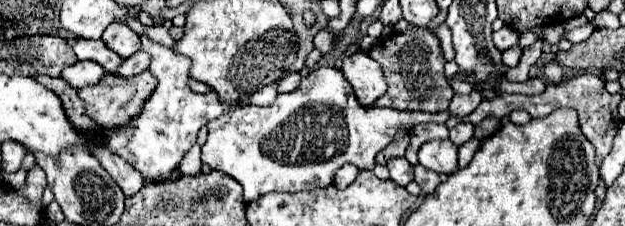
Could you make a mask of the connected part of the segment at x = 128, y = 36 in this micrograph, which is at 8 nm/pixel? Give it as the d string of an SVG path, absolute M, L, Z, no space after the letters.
M113 23L105 29L105 33L101 35L103 43L115 51L117 55L121 55L123 59L129 59L129 55L133 55L137 49L141 49L141 41L139 37L127 27L127 25L121 25L121 23Z

